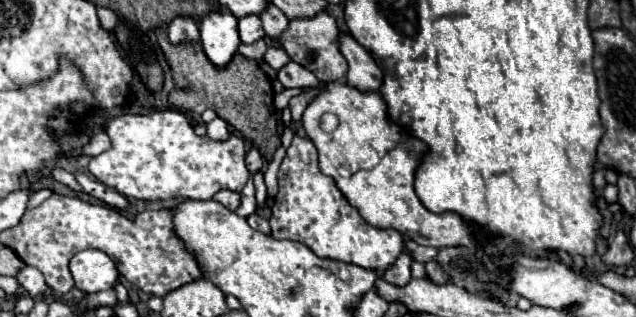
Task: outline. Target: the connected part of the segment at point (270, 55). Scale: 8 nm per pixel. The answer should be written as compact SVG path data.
M278 44L268 46L268 50L266 50L266 54L264 54L264 60L266 60L274 70L280 70L284 64L290 62L288 54L286 54Z

